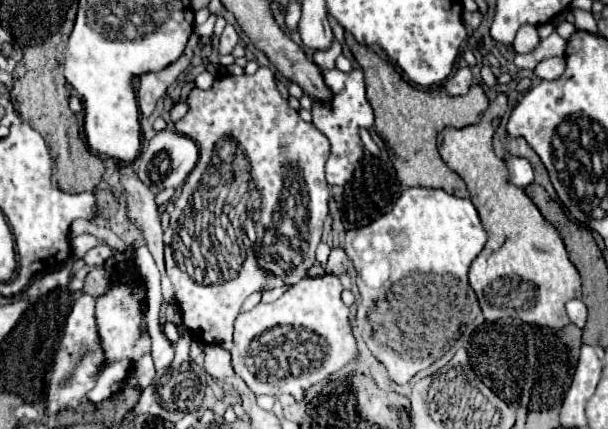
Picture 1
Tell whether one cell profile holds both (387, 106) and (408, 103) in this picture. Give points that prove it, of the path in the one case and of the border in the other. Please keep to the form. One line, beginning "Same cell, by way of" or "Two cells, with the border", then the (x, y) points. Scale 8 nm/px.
Same cell, by way of (397, 106)

